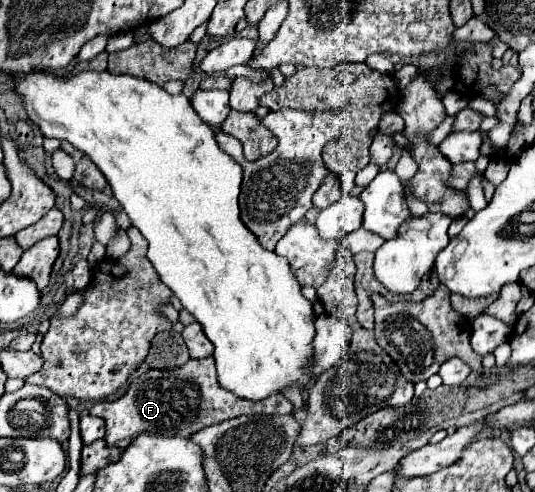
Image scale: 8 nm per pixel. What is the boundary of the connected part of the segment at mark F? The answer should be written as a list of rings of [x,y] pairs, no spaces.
[[[190,359],[184,367],[174,369],[174,371],[148,371],[144,377],[134,379],[130,383],[130,389],[124,397],[118,401],[98,401],[90,413],[104,419],[106,423],[106,435],[104,441],[110,447],[124,449],[130,445],[132,439],[140,433],[150,433],[150,435],[180,435],[180,437],[190,437],[192,433],[200,431],[202,427],[222,423],[232,417],[240,415],[256,415],[256,413],[266,413],[266,415],[286,415],[292,411],[292,403],[284,395],[272,395],[264,401],[246,401],[238,399],[230,391],[222,389],[220,383],[216,381],[216,367],[214,359]]]

